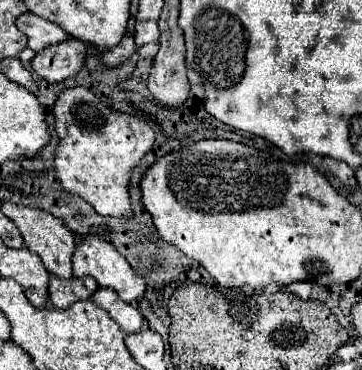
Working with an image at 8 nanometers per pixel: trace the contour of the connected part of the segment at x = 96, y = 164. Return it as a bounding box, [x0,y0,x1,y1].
[53,87,155,217]

